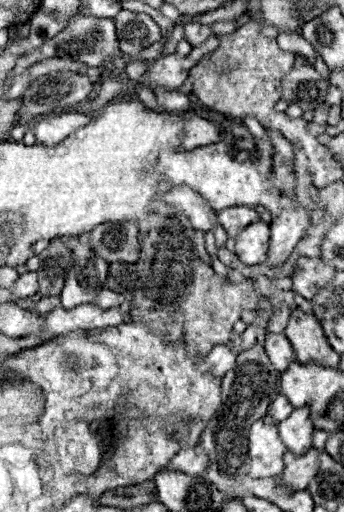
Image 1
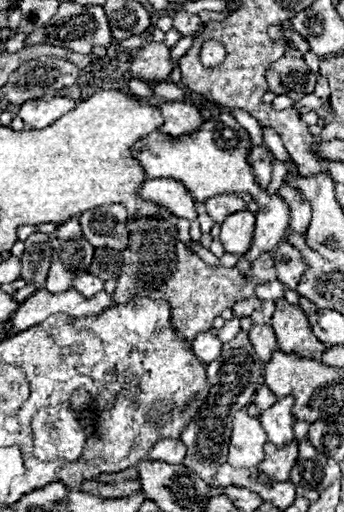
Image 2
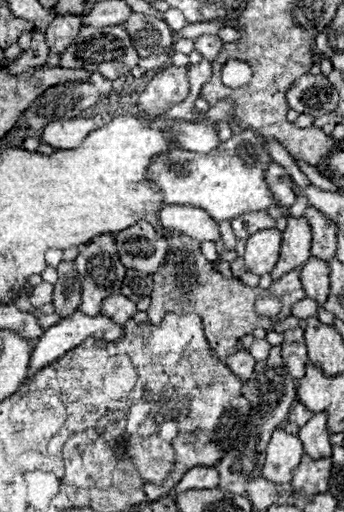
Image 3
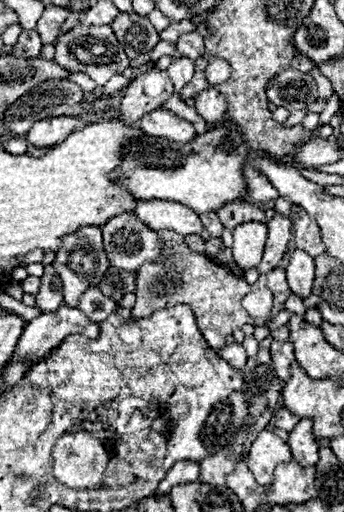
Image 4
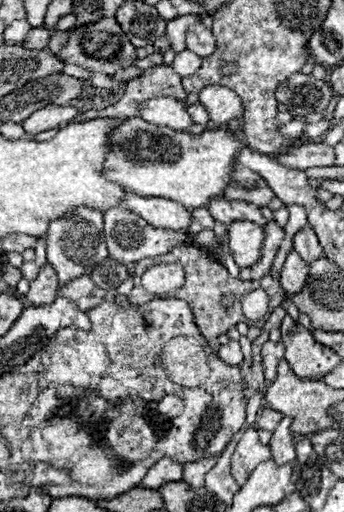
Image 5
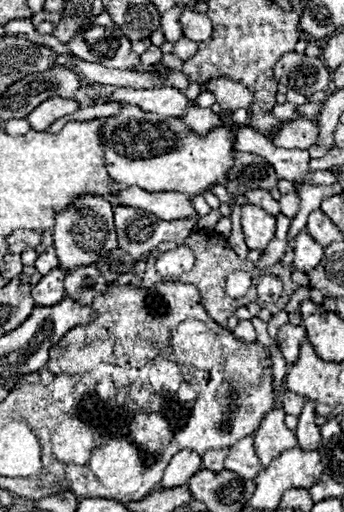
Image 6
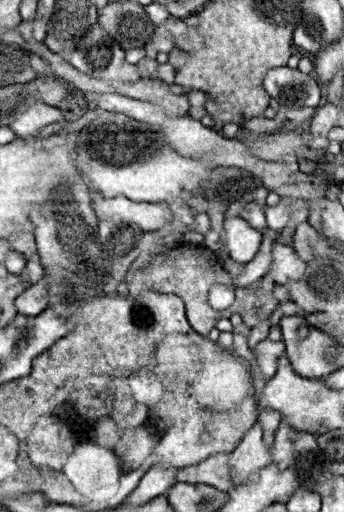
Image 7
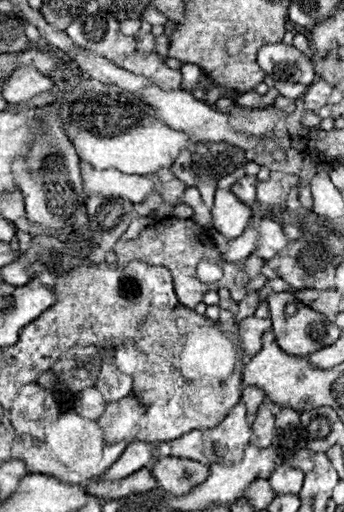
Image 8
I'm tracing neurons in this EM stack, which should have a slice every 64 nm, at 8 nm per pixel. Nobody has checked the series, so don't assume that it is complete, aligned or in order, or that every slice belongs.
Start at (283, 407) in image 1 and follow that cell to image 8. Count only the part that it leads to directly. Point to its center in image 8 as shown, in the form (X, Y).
(254, 398)

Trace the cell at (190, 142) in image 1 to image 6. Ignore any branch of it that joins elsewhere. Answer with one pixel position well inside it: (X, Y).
(164, 101)

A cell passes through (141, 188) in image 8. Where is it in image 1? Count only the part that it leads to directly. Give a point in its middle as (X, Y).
(200, 212)

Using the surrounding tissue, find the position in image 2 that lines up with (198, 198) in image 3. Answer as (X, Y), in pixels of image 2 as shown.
(171, 175)

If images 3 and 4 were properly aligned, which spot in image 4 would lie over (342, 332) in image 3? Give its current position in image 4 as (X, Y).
(328, 330)

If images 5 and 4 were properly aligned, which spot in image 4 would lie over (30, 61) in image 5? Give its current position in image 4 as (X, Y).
(27, 67)

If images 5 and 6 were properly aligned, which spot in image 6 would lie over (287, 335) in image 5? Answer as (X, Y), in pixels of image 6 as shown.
(310, 317)

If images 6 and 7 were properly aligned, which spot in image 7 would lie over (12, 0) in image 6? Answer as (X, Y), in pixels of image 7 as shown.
(2, 7)

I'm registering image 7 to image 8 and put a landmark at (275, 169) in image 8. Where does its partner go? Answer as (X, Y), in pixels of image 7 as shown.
(284, 193)

